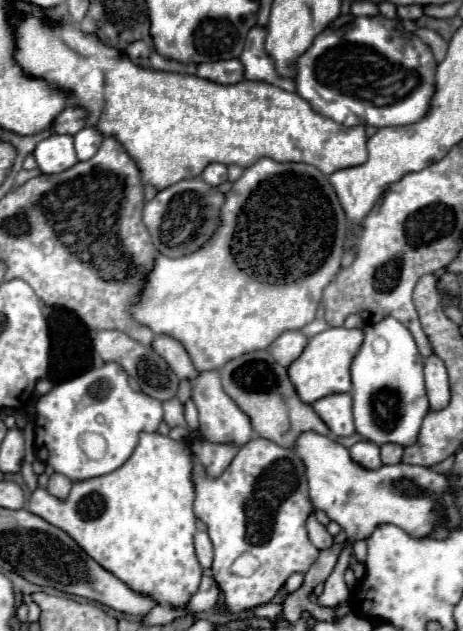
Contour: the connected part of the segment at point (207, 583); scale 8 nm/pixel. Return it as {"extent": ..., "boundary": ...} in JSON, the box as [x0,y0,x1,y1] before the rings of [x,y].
{"extent":[186,577,220,613],"boundary":[[[202,577],[200,589],[198,589],[198,591],[196,591],[196,595],[192,597],[192,601],[186,605],[186,609],[188,609],[188,611],[192,611],[192,613],[208,611],[208,609],[216,607],[218,597],[220,597],[220,589],[218,589],[216,581],[214,581],[212,577]]]}

